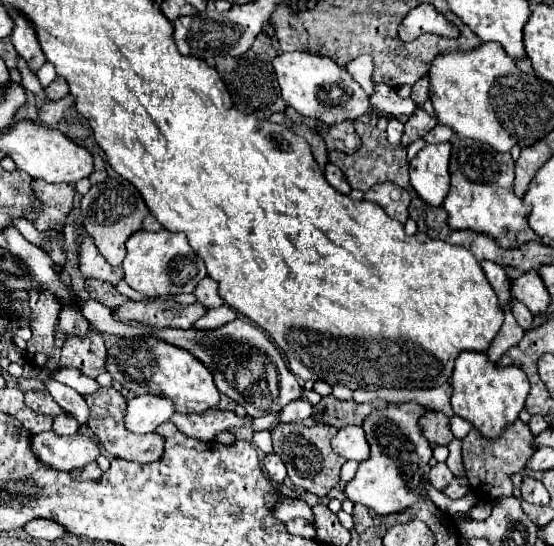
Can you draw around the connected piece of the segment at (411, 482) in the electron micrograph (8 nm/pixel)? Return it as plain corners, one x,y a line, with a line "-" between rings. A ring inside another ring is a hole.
390,404
386,410
374,410
364,420
362,428
364,428
368,444
370,444
370,460
360,462
354,480
350,480
344,488
344,494
352,502
364,504
366,508
370,508
382,516
404,512
406,508
414,506
416,502
424,502
428,498
428,486
430,486
428,472
430,472
432,448
430,448
428,440
424,440
424,436
420,434
420,426
418,426
418,418
424,414
424,408
420,404
404,404
404,406
400,408
398,404

